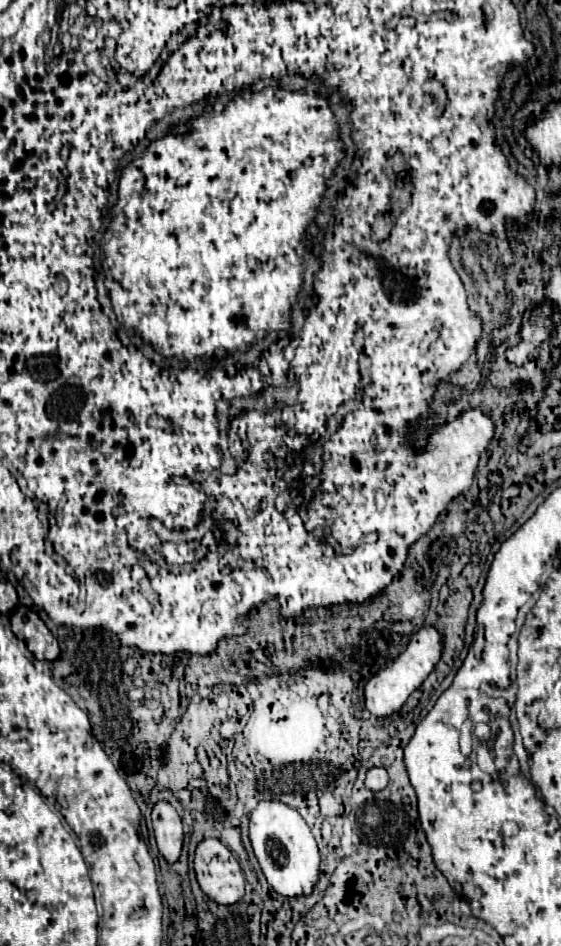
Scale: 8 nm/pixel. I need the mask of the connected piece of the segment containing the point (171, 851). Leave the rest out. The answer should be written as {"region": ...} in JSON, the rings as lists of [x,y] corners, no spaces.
{"region":[[[161,800],[153,806],[151,820],[153,820],[153,832],[157,838],[159,852],[165,856],[165,860],[175,862],[183,846],[183,828],[177,810],[169,802]]]}

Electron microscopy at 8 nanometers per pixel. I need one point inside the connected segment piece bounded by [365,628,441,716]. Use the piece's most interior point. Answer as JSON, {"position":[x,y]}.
{"position":[388,690]}

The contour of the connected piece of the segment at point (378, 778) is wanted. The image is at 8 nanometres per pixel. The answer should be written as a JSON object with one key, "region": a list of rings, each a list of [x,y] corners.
{"region":[[[382,767],[371,768],[365,778],[365,786],[373,792],[379,792],[383,790],[385,786],[389,784],[389,776],[387,776],[387,770]]]}

